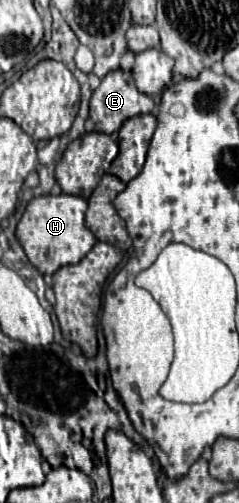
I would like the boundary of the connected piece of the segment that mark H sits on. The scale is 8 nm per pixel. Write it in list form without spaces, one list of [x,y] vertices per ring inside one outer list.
[[[41,195],[29,201],[19,225],[17,239],[27,255],[27,259],[45,275],[53,275],[63,265],[79,263],[91,247],[97,243],[95,235],[85,225],[87,201],[79,195]]]

